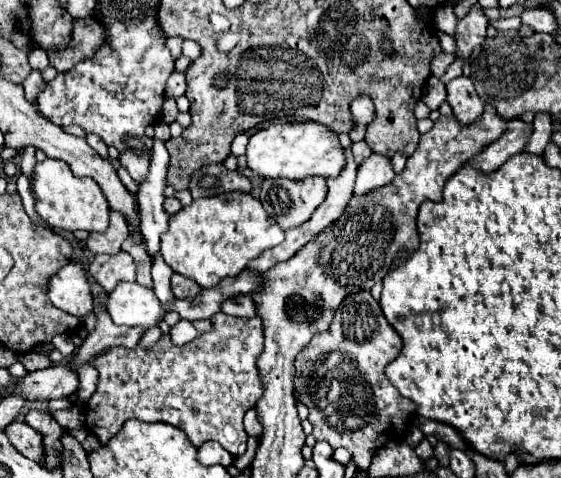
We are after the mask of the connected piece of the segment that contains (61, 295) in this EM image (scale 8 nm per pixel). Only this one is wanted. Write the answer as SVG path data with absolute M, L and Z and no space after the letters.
M71 261L61 267L55 277L51 277L49 301L57 309L79 317L81 323L87 319L87 315L93 311L93 295L89 289L87 273L79 263Z

